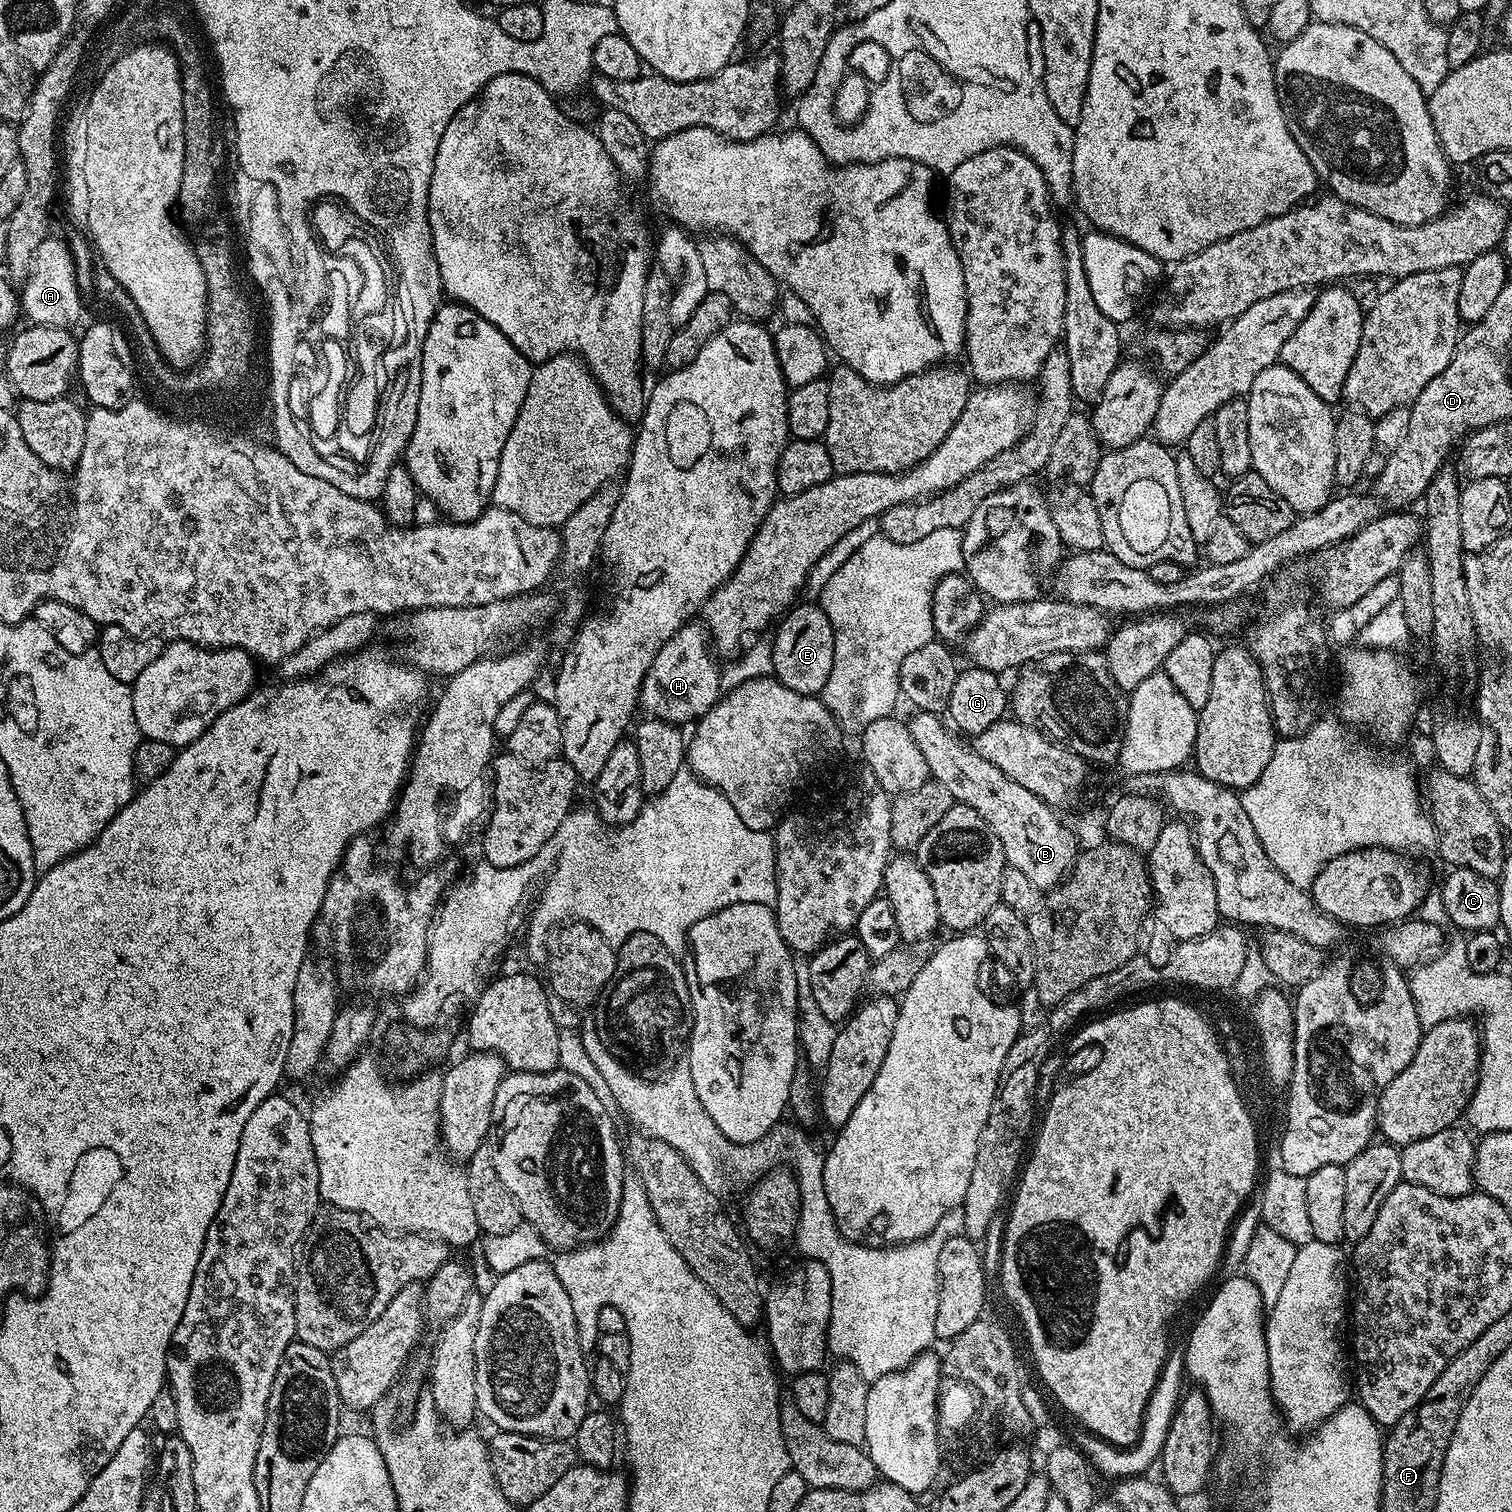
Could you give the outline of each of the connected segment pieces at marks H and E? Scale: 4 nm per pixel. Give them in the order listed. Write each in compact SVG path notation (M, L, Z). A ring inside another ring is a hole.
M703 623L683 624L674 638L670 638L670 642L666 642L666 646L654 654L654 662L650 662L650 670L646 670L646 678L640 687L639 707L645 708L649 717L668 720L677 726L691 725L705 716L722 695L722 668L719 663L716 665L712 652L712 638Z
M800 602L775 625L775 628L776 637L771 637L770 640L775 679L782 681L798 694L820 696L826 686L826 678L830 678L830 670L834 666L834 630L830 618L819 603Z

